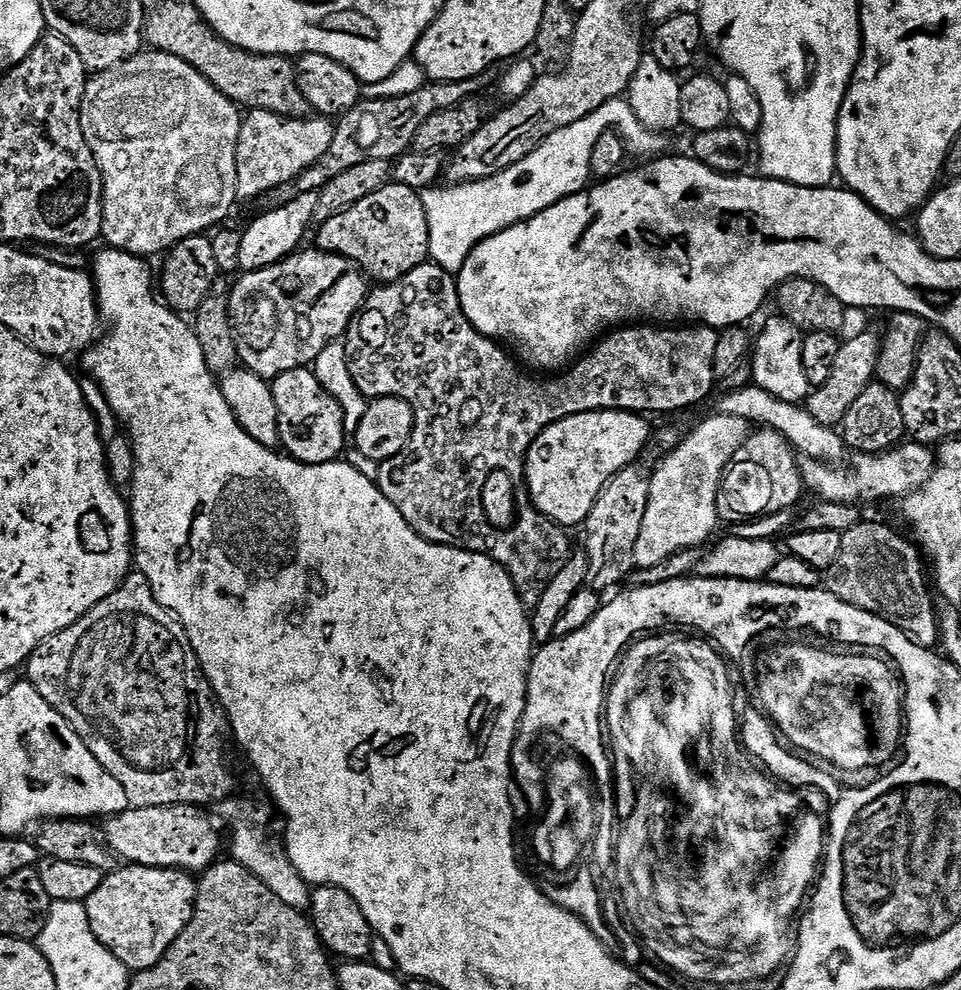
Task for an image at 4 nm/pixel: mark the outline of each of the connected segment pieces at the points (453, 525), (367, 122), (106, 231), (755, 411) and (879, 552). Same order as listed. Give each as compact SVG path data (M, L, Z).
M426 262L393 284L373 287L363 311L350 322L343 343L350 374L364 396L397 396L414 410L410 442L394 458L379 465L381 494L419 536L435 544L477 552L511 569L518 566L518 562L512 562L518 560L512 550L514 542L510 536L500 536L498 524L490 522L484 510L484 490L493 474L504 472L508 482L523 489L524 460L530 446L542 430L562 418L600 412L603 408L619 408L637 414L680 412L702 403L708 395L713 395L712 384L717 383L714 346L718 346L719 337L717 329L707 326L624 326L609 331L563 374L535 380L532 376L523 376L521 365L515 359L512 361L497 341L482 335L466 318L458 298L456 276Z
M495 67L479 72L468 80L433 80L425 82L420 89L412 94L402 94L400 97L383 97L381 100L361 99L349 112L344 113L335 121L334 139L330 146L314 166L302 170L298 178L262 194L254 202L257 213L278 210L286 206L286 202L294 202L298 194L303 192L320 192L331 180L338 178L346 170L354 166L362 166L362 162L371 160L395 161L397 156L403 156L416 143L418 129L426 118L438 114L438 110L450 110L458 106L462 100L470 100L479 97L479 92L484 92L488 87L495 85L498 80L498 72Z
M141 50L130 59L123 60L118 66L93 75L84 88L80 121L82 122L82 134L94 154L96 165L100 167L100 177L104 187L100 234L107 247L120 248L124 252L145 258L153 258L152 256L156 255L159 257L167 253L168 249L178 242L191 236L207 233L209 231L207 228L215 229L223 225L225 223L223 220L231 214L232 207L237 207L238 162L236 155L238 154L238 134L242 123L241 109L233 100L222 95L201 72L194 70L194 66L182 62L182 58L155 50Z
M755 382L746 388L734 388L725 393L725 396L715 397L715 400L717 399L715 415L742 418L748 421L749 425L772 428L785 436L793 449L803 457L825 462L843 461L840 459L846 454L846 447L841 433L836 428L822 426L822 422L818 422L818 418L814 418L814 414L810 414L807 407L782 402L774 398L774 394L766 394L766 390L762 390Z
M868 519L846 530L842 533L842 551L838 553L834 566L826 570L826 588L838 598L842 598L842 602L858 606L858 610L866 610L878 618L886 618L890 626L898 626L898 630L902 630L918 646L935 649L940 639L938 607L936 608L935 602L932 601L934 592L926 575L926 564L922 559L921 549L905 536L899 536L888 524L875 524Z

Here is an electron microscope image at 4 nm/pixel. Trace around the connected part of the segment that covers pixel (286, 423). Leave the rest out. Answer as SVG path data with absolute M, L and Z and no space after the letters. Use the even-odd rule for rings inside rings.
M311 367L295 368L286 374L277 376L271 381L274 402L278 402L278 426L280 427L280 442L283 451L294 460L304 464L330 464L341 459L340 451L344 448L344 415L338 402L318 382L315 371Z

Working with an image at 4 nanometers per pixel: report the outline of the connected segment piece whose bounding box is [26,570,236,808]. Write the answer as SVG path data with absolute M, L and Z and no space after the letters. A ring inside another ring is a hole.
M139 570L133 571L127 580L123 580L116 587L114 594L102 598L102 602L98 602L98 606L94 606L78 622L74 622L74 626L42 641L32 651L26 671L28 671L27 683L33 684L38 694L42 694L42 698L46 698L46 702L50 702L50 706L54 706L54 710L58 710L58 714L62 714L62 718L70 722L70 726L82 738L90 754L98 758L98 762L111 776L118 778L122 790L126 790L126 798L131 807L149 808L175 804L216 806L221 800L229 799L235 793L232 791L236 788L236 776L232 773L231 762L228 761L228 740L230 744L228 715L224 713L224 707L220 705L220 699L216 697L216 692L210 686L206 674L200 669L200 663L194 654L186 630L167 608L159 604L148 584L148 579Z

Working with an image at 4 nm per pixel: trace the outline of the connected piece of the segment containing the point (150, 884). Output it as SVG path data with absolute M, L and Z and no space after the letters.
M128 864L127 866L117 867L115 872L105 875L102 886L98 886L98 890L94 890L94 894L90 894L90 898L83 903L86 914L90 918L90 930L94 930L94 938L98 938L98 942L102 942L102 946L106 946L106 950L110 950L110 954L114 954L114 958L121 960L133 973L146 970L158 963L166 954L166 950L170 950L170 946L178 938L178 934L182 934L182 930L186 930L186 926L194 914L197 883L197 877L193 873L182 872L179 868L151 868L150 866L142 866L141 864Z

